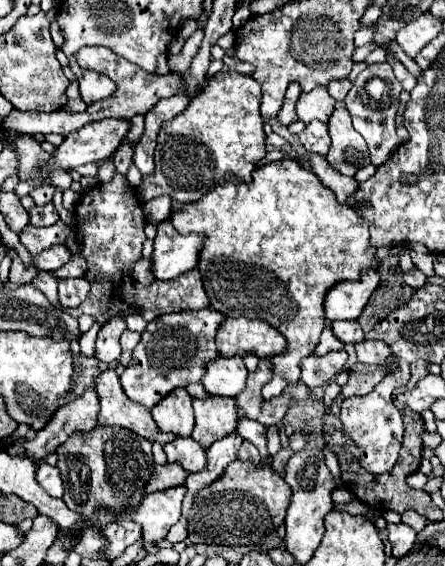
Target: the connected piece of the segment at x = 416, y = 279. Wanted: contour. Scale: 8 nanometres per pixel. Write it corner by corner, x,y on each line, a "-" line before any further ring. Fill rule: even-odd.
413,268
413,270
409,270
409,272
403,274
403,280
405,280
407,286
411,286
411,288
419,288
419,286
423,286
423,282
425,282
425,274
423,274
421,270

